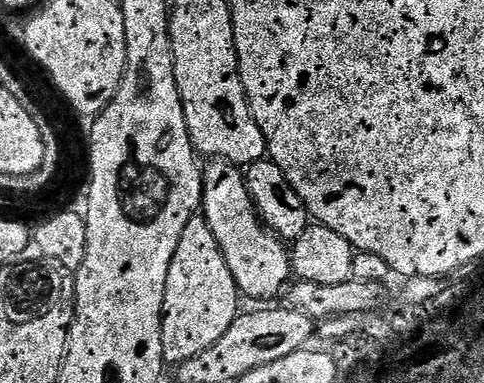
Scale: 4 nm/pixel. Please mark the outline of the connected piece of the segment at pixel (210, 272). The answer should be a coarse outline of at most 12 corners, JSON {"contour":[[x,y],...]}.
{"contour":[[205,216],[166,284],[162,340],[181,363],[240,316],[240,290]]}

